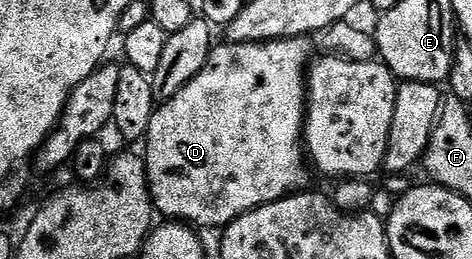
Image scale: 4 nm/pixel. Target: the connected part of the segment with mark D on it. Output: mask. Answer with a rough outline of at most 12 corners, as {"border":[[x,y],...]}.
{"border":[[307,37],[213,45],[152,111],[193,227],[305,189]]}

